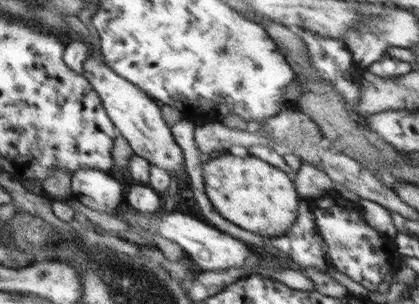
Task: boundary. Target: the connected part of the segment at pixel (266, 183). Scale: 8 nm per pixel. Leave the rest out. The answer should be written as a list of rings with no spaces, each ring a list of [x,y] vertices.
[[[222,155],[202,165],[204,191],[220,217],[262,237],[280,237],[296,219],[298,195],[290,179],[256,157]]]

